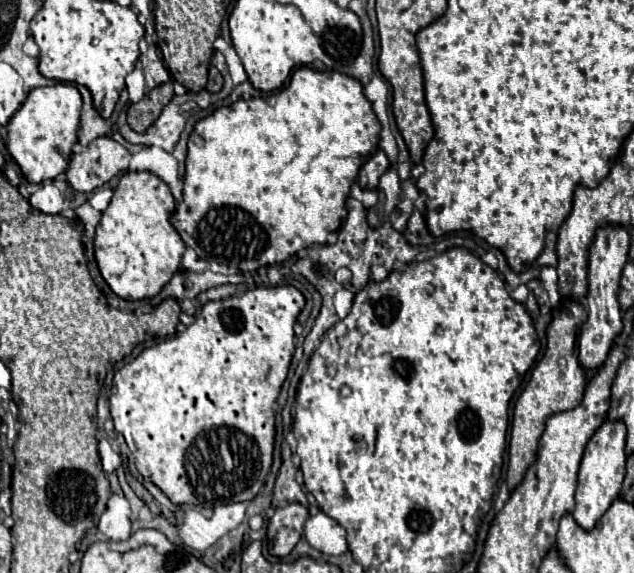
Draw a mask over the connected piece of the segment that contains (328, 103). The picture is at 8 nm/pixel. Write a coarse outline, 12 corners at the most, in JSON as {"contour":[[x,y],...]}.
{"contour":[[298,68],[196,122],[170,222],[242,272],[334,244],[380,122]]}

